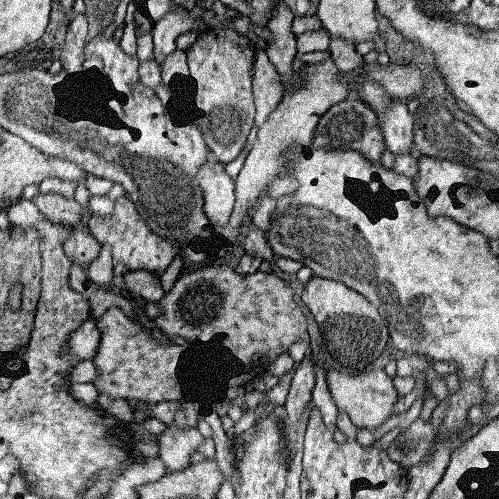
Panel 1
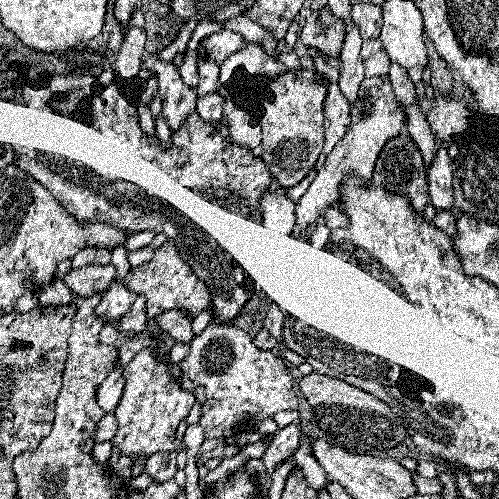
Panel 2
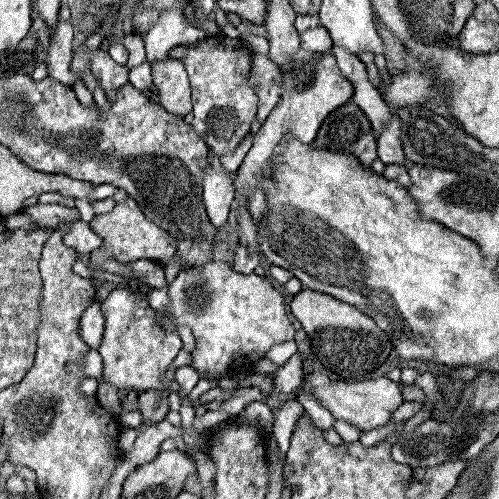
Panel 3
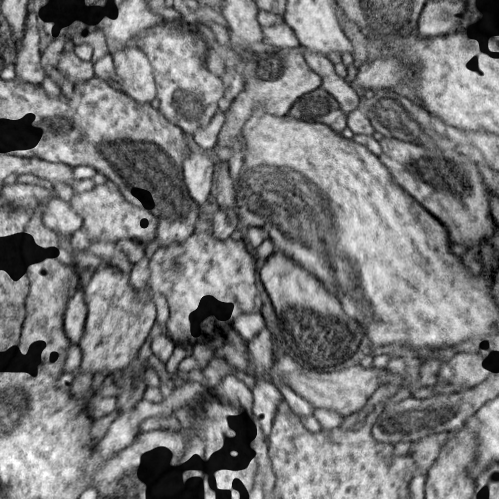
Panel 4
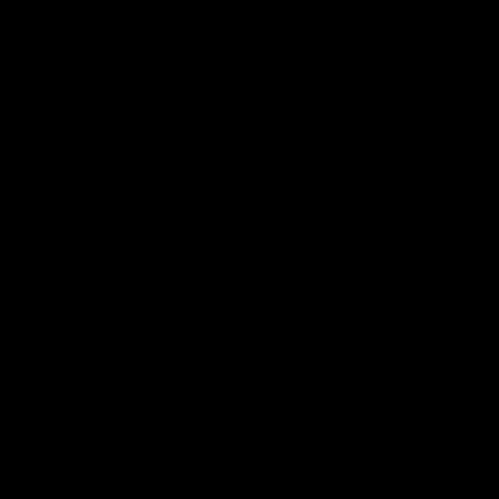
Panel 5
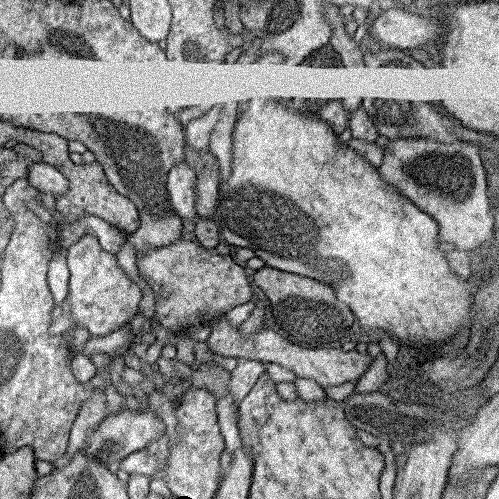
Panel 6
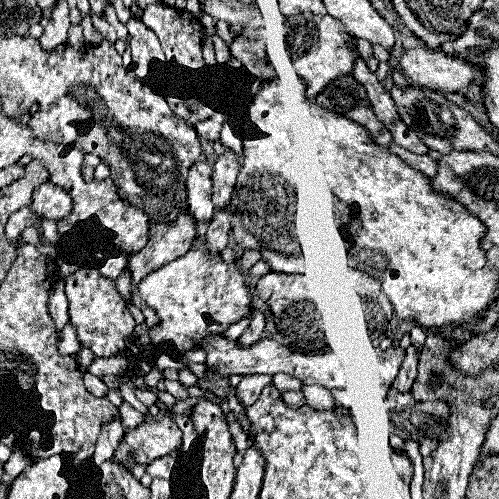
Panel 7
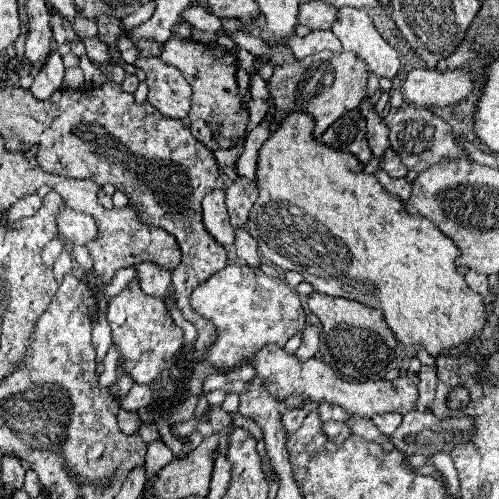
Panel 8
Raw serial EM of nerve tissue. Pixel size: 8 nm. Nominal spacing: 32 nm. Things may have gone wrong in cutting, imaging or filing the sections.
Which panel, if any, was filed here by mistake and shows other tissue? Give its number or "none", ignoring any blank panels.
none

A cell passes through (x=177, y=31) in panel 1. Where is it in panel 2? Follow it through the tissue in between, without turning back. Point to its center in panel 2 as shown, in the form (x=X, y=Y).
(x=253, y=61)

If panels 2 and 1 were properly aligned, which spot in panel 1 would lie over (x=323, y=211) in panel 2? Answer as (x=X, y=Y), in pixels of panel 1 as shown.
(x=262, y=183)

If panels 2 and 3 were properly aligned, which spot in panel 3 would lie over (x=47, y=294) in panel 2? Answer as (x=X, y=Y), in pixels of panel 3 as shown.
(x=15, y=221)

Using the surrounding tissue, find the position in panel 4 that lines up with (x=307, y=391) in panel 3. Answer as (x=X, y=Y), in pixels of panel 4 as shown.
(x=281, y=375)

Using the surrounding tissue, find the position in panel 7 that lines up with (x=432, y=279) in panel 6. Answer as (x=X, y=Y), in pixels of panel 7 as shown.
(x=469, y=272)

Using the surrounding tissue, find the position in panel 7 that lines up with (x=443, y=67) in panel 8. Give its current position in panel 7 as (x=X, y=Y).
(x=447, y=53)

